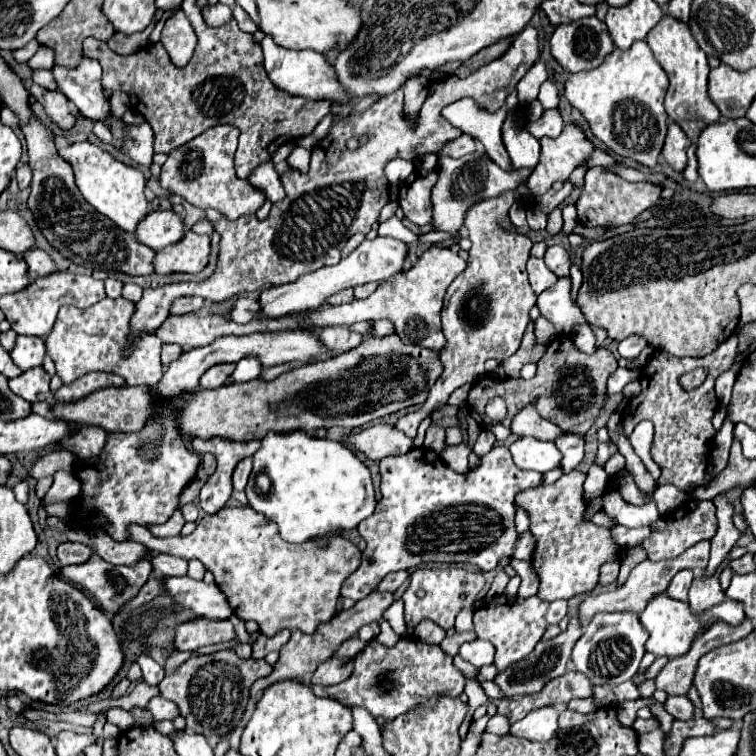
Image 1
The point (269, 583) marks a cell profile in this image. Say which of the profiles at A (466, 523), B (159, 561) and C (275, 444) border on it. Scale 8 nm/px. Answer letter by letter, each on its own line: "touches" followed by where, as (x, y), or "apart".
A: touches (350, 574)
B: touches (171, 554)
C: touches (279, 529)

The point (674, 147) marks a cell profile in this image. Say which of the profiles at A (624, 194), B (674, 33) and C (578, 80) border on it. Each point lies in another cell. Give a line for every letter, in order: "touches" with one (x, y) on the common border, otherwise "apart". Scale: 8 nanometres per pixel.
A: apart
B: touches (682, 129)
C: touches (664, 139)

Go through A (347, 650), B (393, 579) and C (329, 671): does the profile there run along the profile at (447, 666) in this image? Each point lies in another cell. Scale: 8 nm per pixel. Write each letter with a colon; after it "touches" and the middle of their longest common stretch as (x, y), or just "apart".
A: touches (360, 650)
B: apart
C: touches (338, 682)

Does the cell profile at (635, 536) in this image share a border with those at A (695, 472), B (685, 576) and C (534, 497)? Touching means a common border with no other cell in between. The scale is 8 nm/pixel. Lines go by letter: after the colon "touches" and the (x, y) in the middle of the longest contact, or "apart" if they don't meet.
A: apart
B: apart
C: touches (615, 540)

